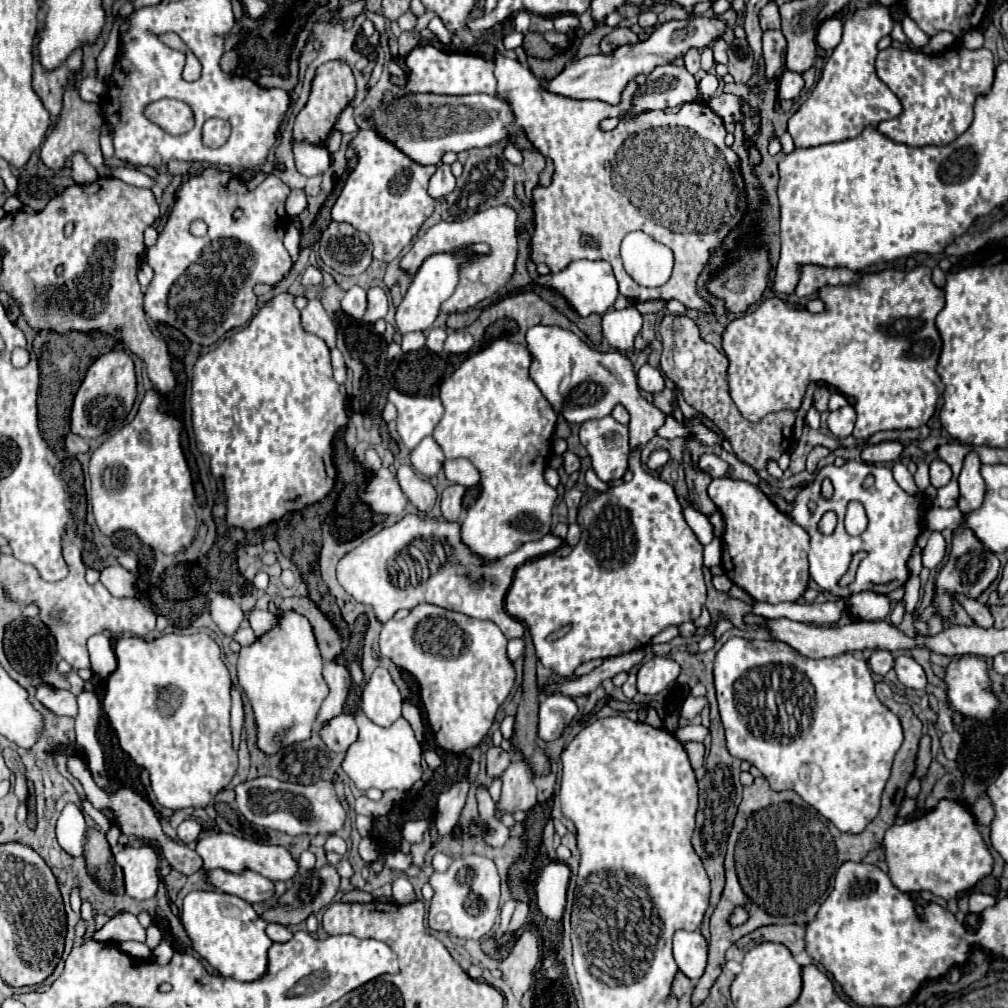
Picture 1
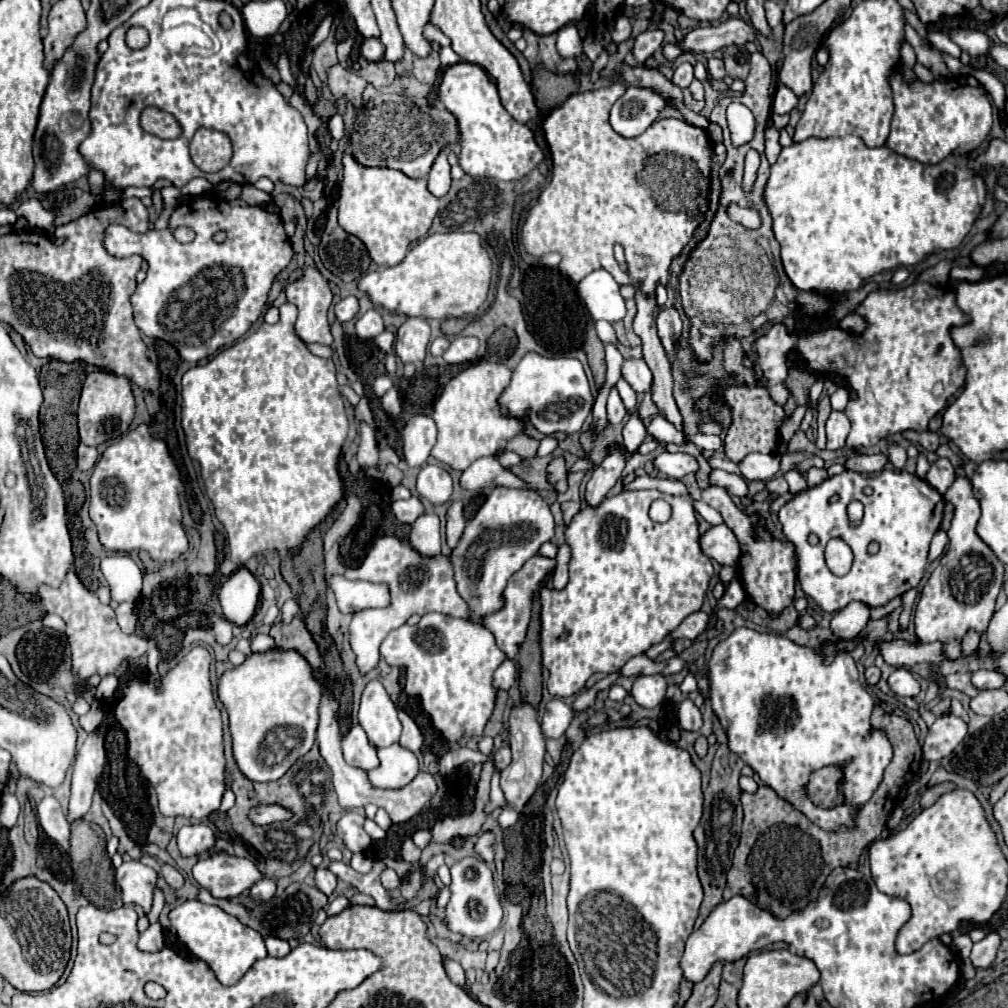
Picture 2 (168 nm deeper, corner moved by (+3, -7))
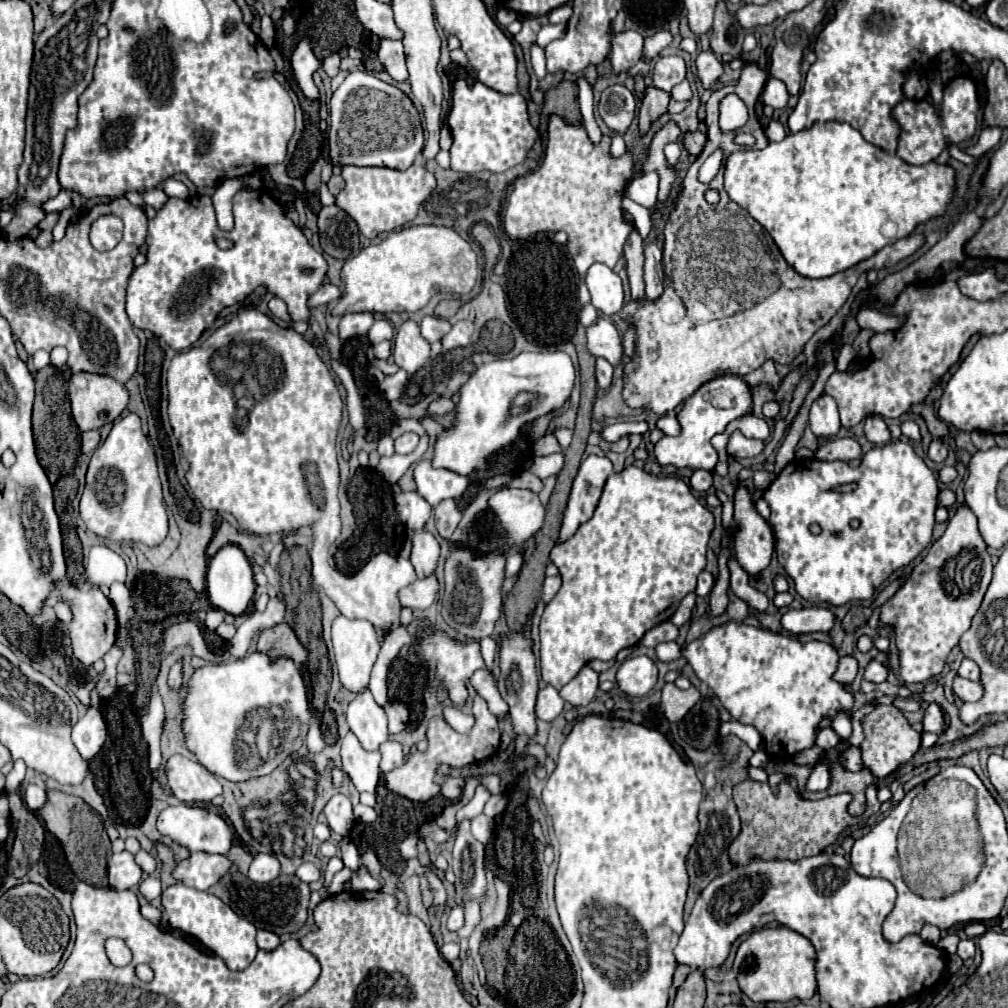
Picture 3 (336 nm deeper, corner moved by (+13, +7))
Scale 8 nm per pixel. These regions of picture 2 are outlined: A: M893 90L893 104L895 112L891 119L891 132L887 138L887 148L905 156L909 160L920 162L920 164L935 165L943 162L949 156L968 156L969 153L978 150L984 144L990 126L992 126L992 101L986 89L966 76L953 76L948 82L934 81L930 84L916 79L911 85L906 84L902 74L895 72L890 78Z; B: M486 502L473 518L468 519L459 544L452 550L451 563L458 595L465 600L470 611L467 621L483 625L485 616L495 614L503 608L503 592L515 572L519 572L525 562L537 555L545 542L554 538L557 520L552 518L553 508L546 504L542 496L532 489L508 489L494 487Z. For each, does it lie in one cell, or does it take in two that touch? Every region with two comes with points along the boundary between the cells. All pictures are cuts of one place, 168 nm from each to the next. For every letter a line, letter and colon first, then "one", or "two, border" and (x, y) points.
A: one
B: one

